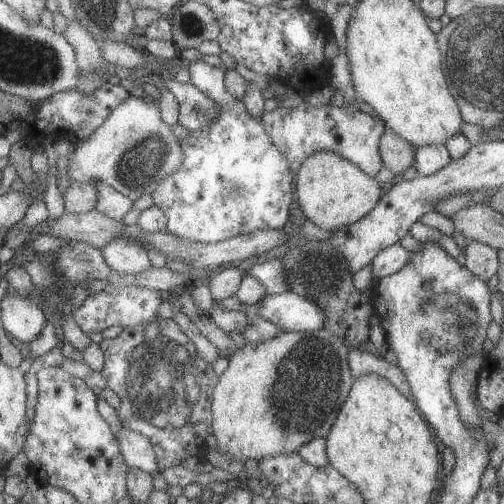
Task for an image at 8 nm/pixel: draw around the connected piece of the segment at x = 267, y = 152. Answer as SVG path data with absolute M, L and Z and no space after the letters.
M199 60L189 66L193 78L192 84L195 84L199 90L203 90L209 98L217 100L221 108L221 116L217 116L207 130L190 132L181 140L186 155L186 168L167 176L159 184L155 194L152 194L157 208L161 208L167 216L167 231L192 242L219 243L261 230L288 228L291 222L291 209L293 204L297 203L297 198L294 172L291 170L287 156L275 146L274 140L267 134L262 118L257 118L249 112L244 100L238 100L230 94L226 86L228 70Z

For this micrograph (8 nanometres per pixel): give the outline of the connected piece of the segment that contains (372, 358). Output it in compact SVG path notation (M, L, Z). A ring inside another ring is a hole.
M352 349L349 359L351 371L356 379L367 376L367 374L383 376L393 382L407 398L417 403L405 372L399 366L387 362L376 350L363 352L363 350Z

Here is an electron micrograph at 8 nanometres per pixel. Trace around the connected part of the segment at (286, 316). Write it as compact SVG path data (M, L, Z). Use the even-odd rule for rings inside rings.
M290 290L284 294L267 294L258 304L261 304L261 306L259 306L257 313L279 326L279 328L283 328L284 331L317 331L321 330L321 328L325 329L325 324L327 324L325 310L314 299L304 297L296 290Z

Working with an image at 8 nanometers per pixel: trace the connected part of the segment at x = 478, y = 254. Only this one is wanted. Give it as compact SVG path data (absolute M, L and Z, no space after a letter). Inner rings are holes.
M466 240L465 267L471 270L477 278L489 282L493 276L498 275L500 270L499 251L479 240Z

